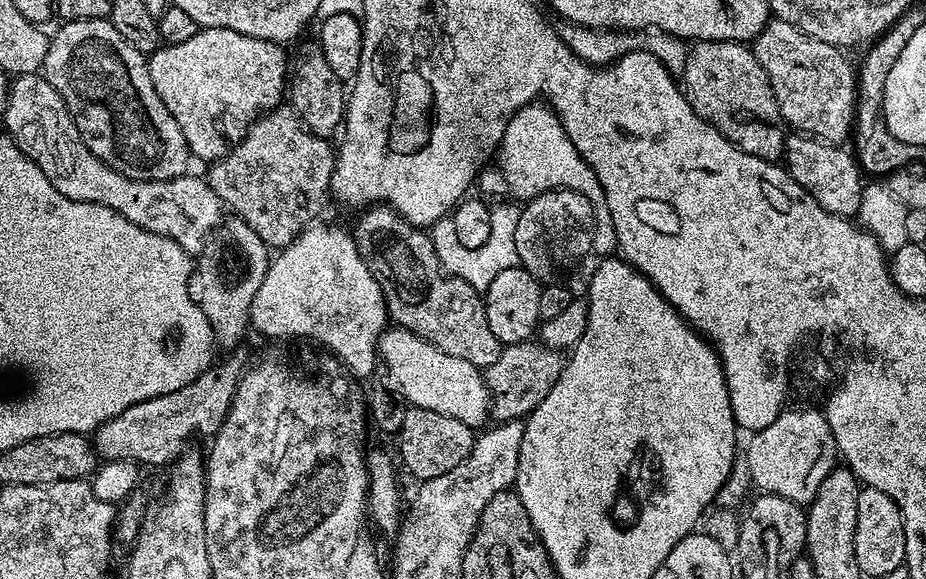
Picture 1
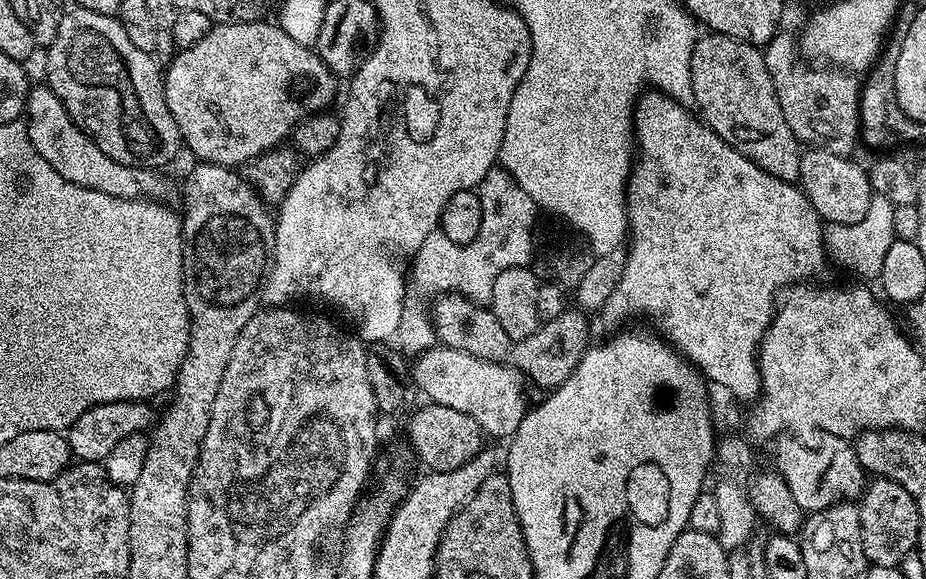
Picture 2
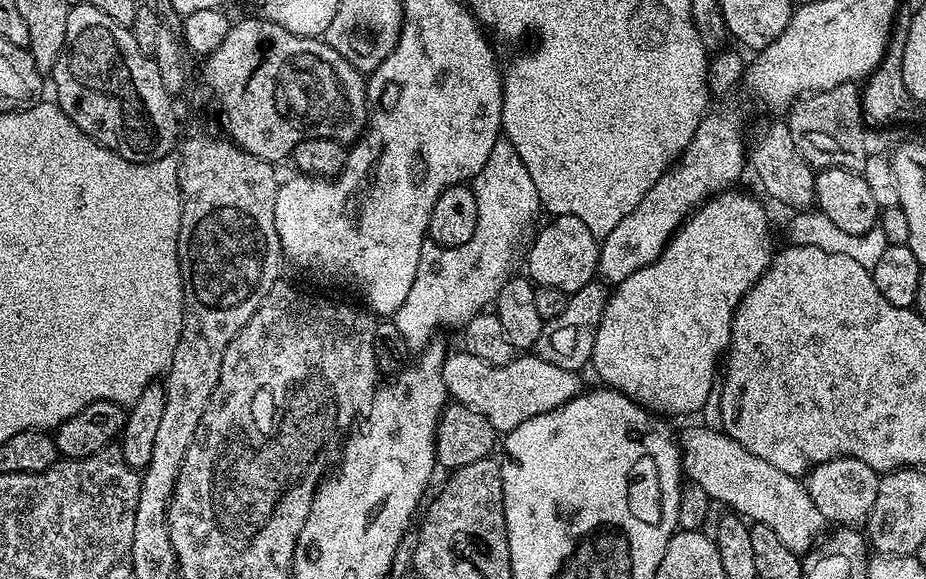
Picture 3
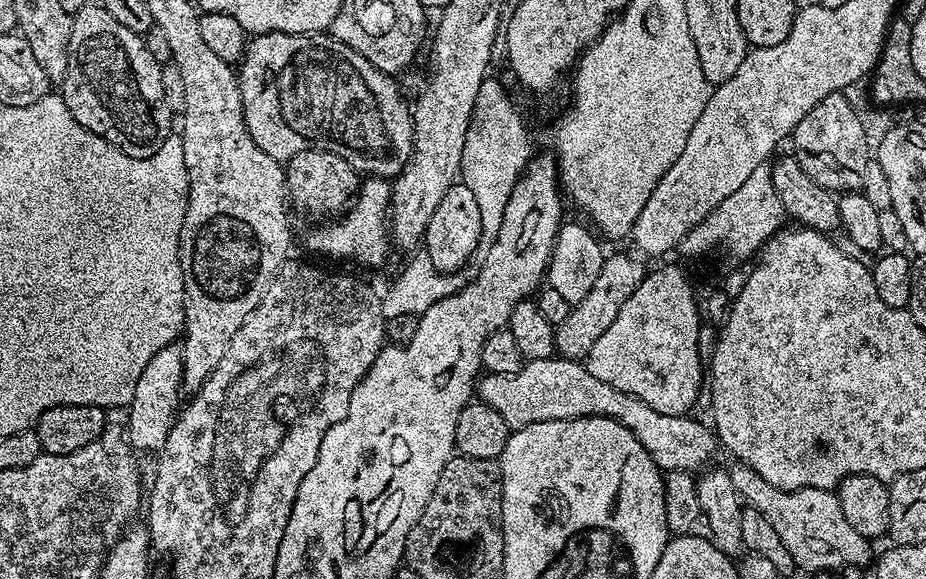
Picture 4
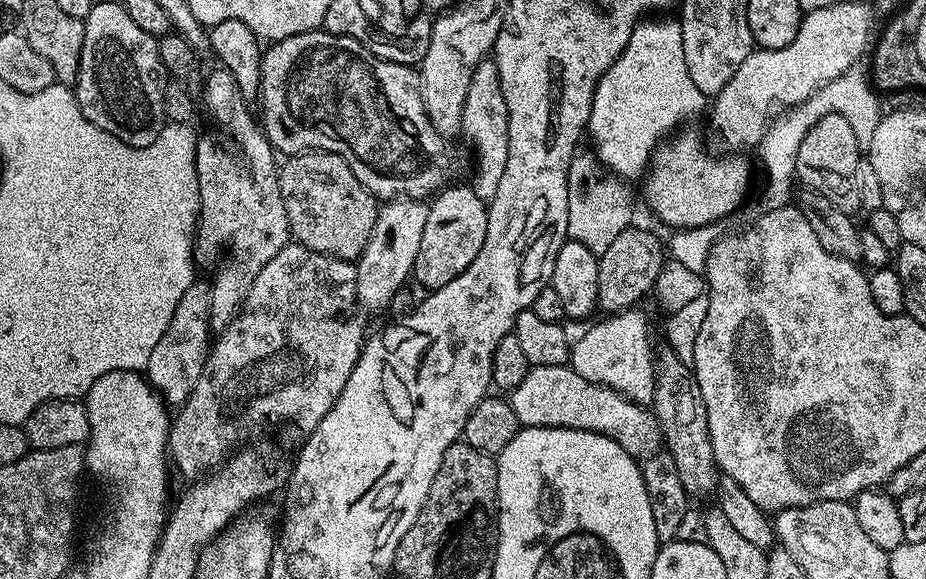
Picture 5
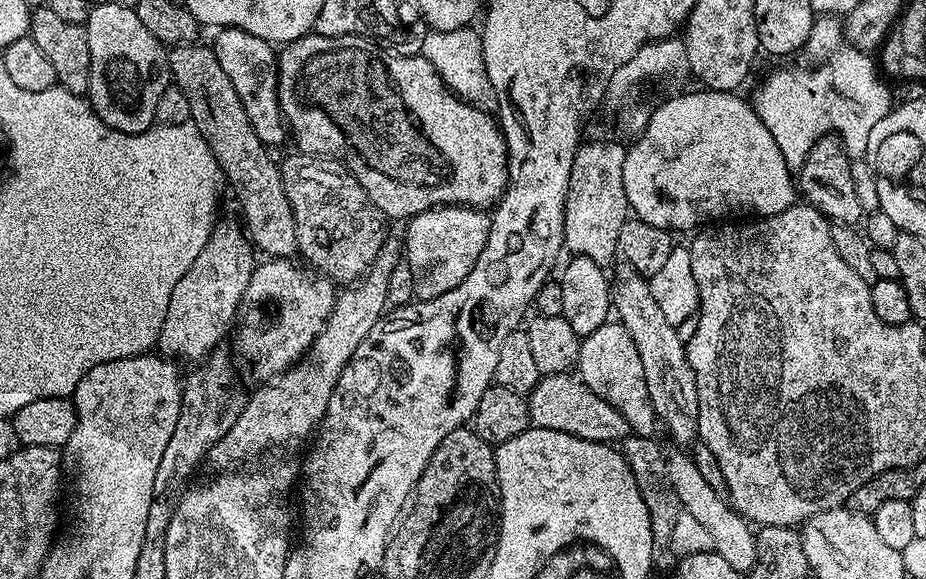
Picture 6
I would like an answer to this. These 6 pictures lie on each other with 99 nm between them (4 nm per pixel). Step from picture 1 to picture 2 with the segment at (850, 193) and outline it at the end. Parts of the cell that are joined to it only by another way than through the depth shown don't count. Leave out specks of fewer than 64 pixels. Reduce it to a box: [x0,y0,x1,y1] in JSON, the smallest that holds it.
[798,148,874,226]

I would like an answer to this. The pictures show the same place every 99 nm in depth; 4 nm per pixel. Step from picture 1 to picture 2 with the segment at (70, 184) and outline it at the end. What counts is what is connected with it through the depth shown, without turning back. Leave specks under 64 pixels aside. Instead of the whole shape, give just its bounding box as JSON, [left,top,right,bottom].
[26,86,168,200]

